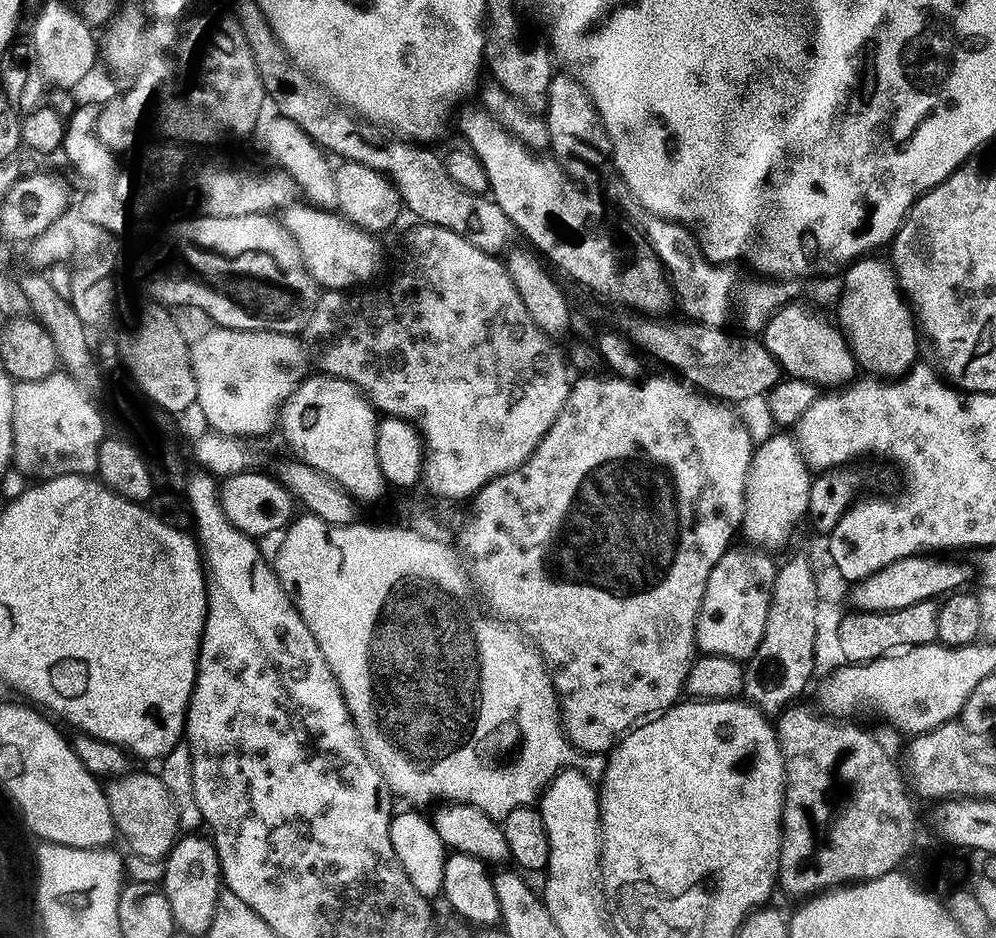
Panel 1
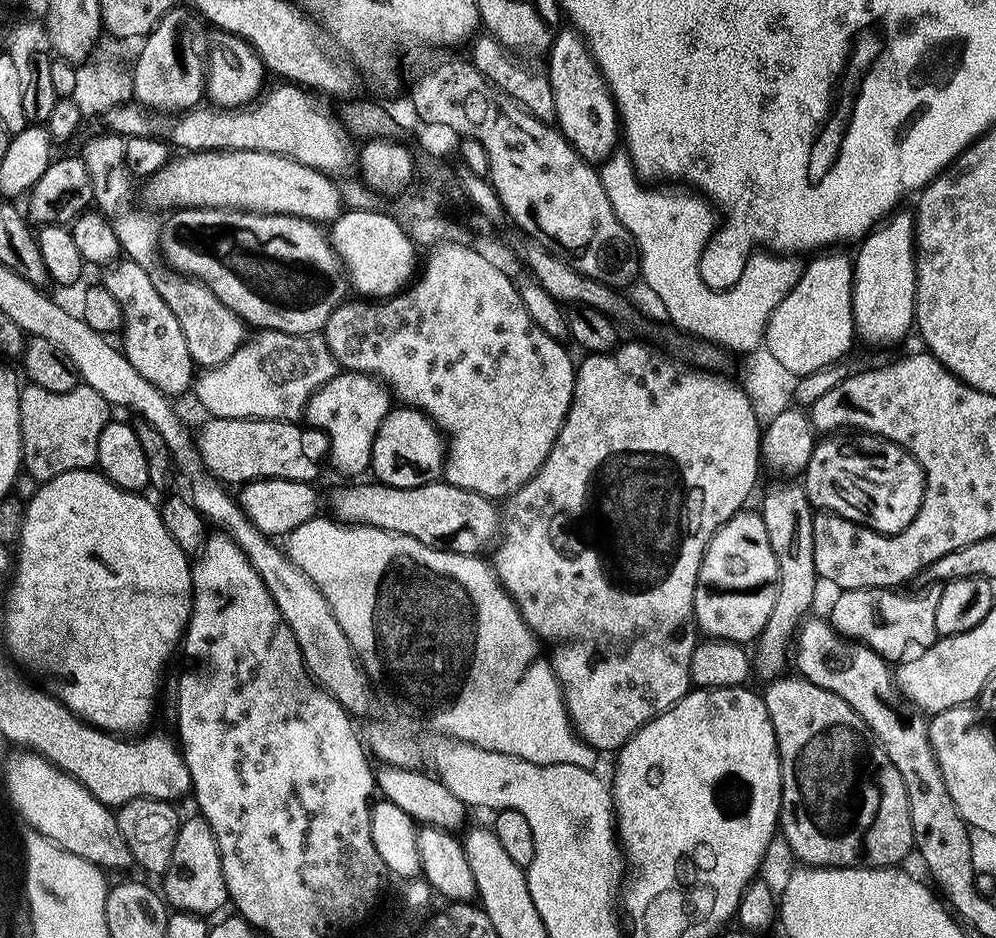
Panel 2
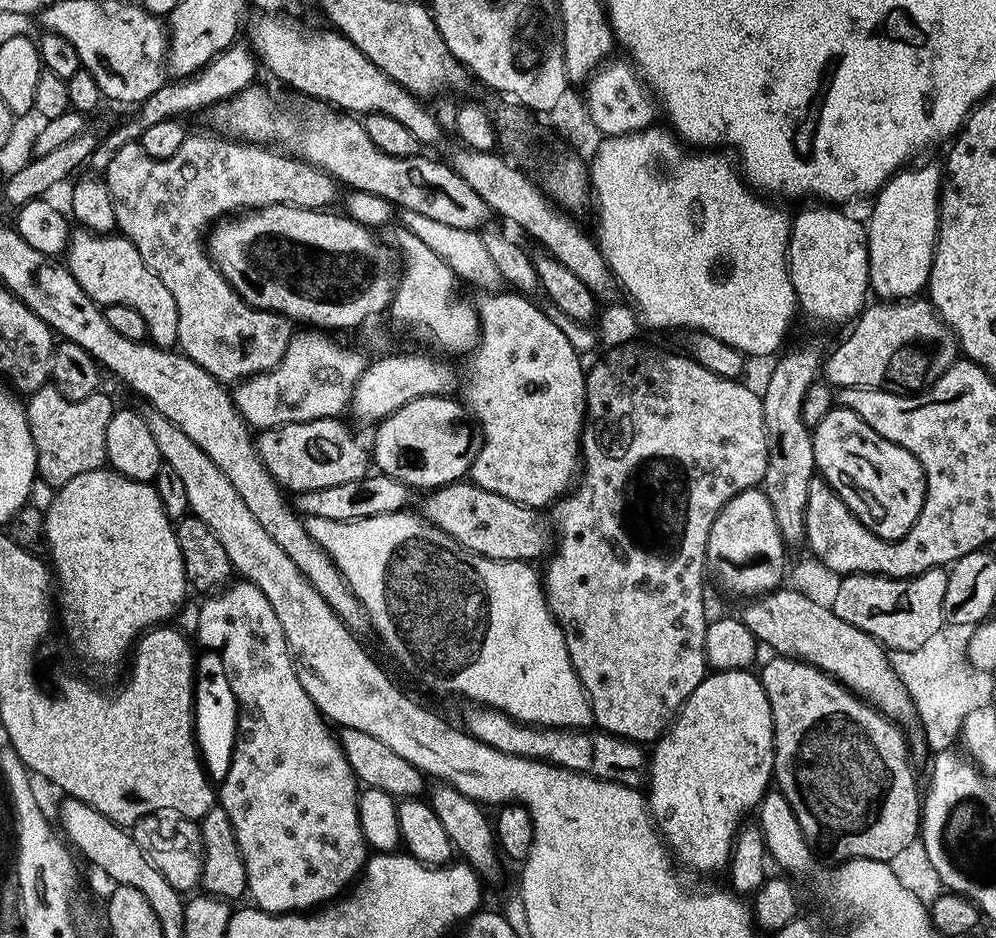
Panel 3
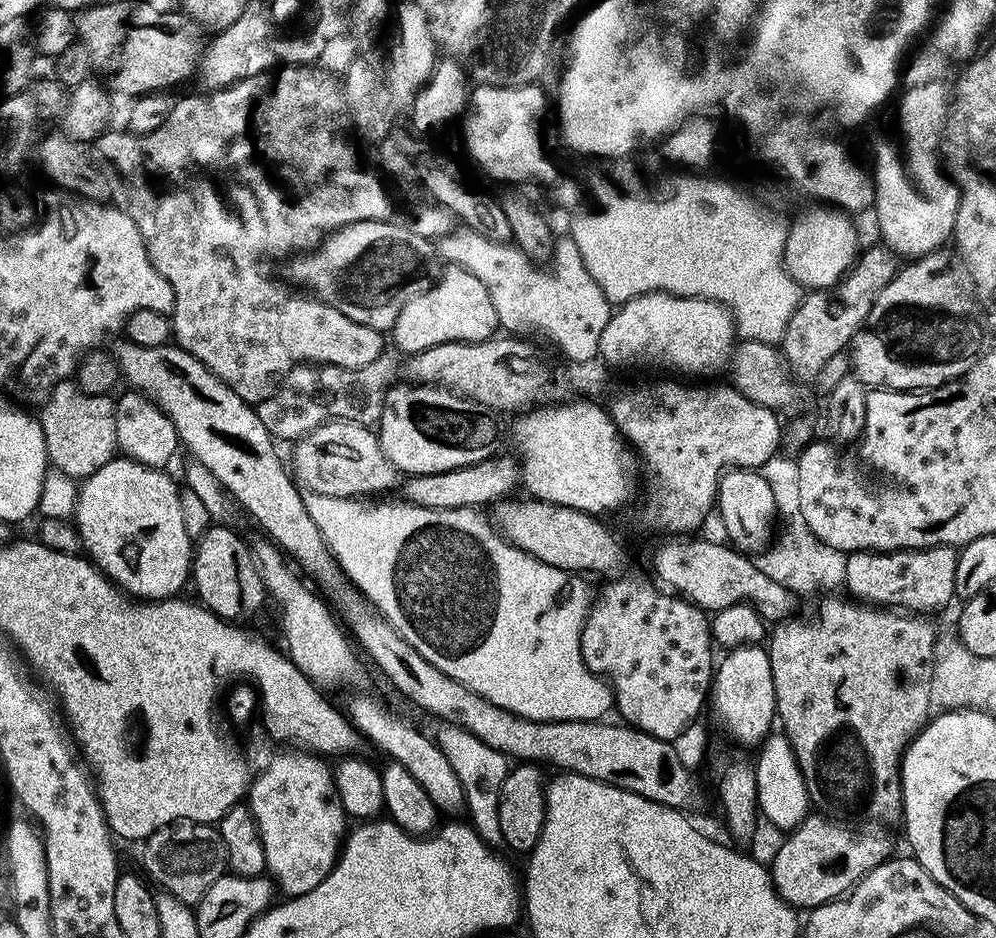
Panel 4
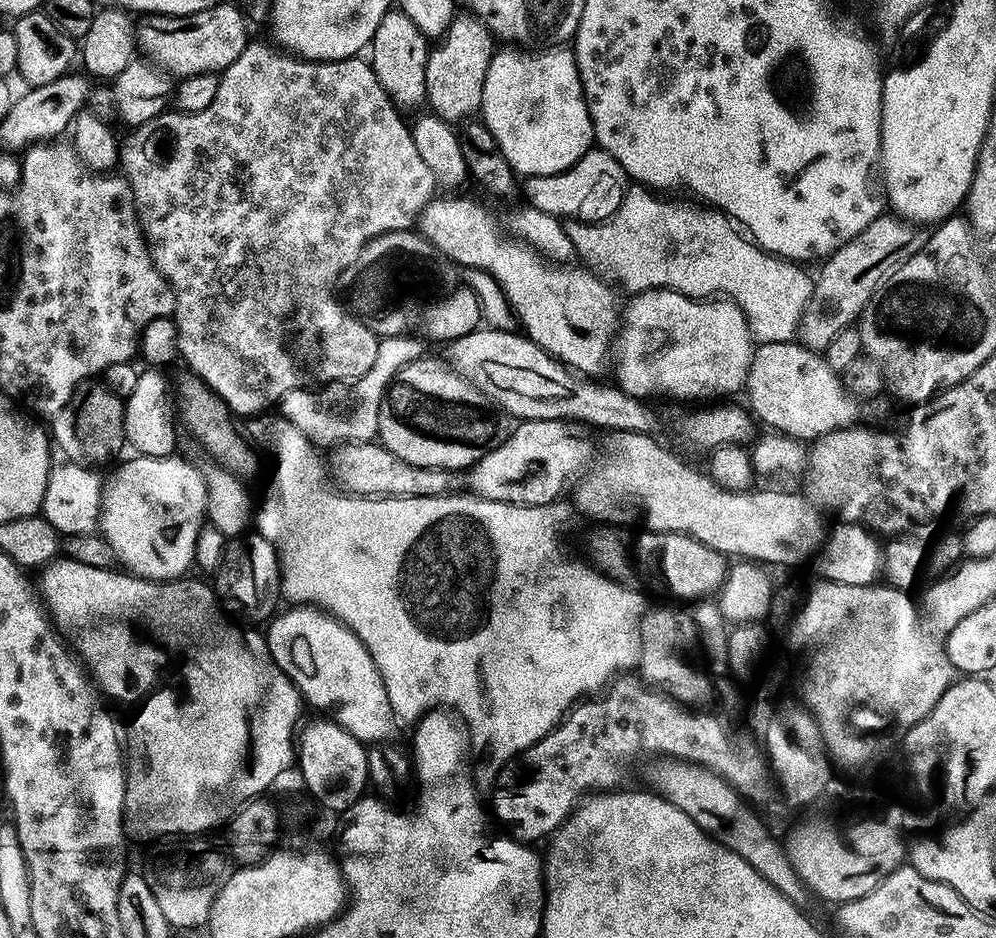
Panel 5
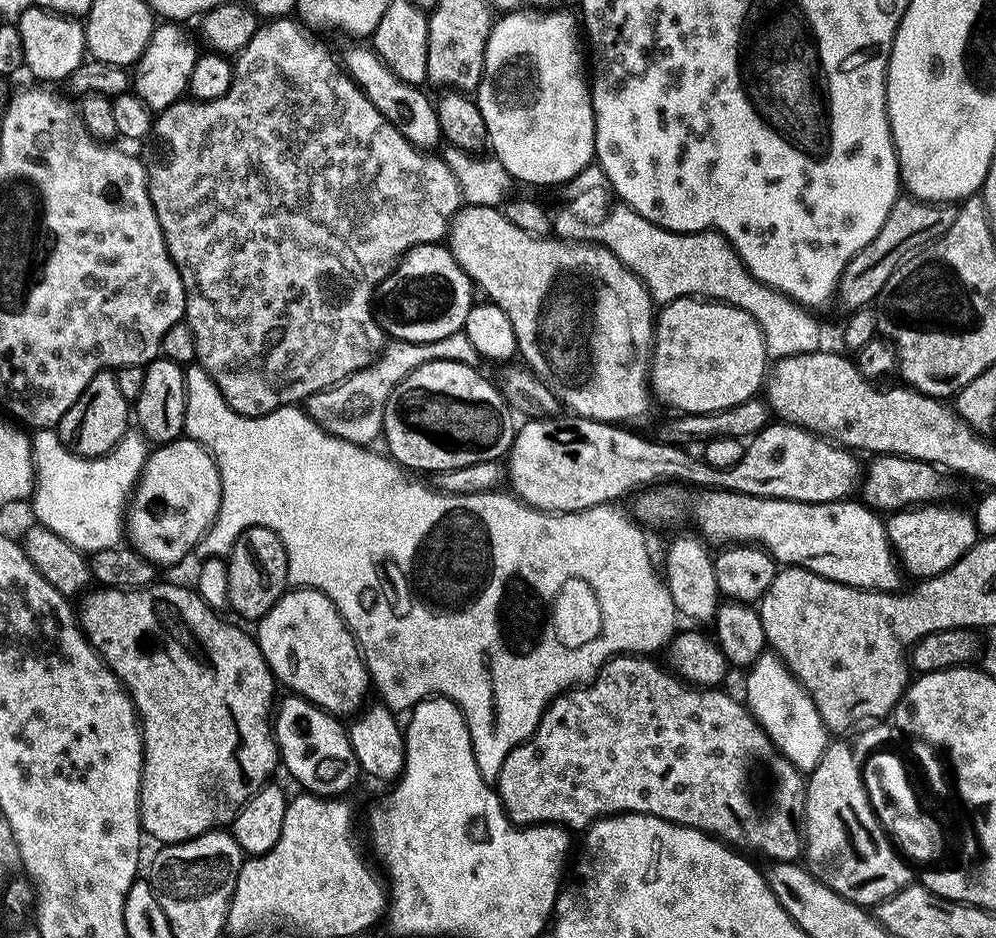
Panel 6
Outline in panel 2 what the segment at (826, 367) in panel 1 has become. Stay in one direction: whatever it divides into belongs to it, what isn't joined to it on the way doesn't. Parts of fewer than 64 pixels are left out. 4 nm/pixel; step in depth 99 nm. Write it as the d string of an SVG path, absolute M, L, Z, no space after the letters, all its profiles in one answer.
M822 252L811 257L790 292L775 307L764 331L764 347L796 377L843 361L855 341L851 257Z

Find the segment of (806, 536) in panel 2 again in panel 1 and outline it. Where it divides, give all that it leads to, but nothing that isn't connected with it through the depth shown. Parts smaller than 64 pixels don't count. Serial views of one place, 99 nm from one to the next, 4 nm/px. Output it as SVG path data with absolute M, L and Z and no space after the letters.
M792 556L777 567L772 583L772 597L766 614L766 628L762 630L762 642L758 650L744 664L743 699L765 714L779 714L793 703L795 696L804 692L808 679L813 679L814 660L814 612L816 604L814 565L804 556Z

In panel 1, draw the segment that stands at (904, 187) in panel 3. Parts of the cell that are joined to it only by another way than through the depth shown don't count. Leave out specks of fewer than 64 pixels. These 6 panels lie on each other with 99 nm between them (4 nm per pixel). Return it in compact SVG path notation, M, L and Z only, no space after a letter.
M869 254L848 265L844 276L844 293L840 292L840 320L839 327L847 340L848 348L857 365L864 368L865 373L876 378L895 378L903 376L913 364L917 363L916 336L918 340L918 324L912 315L911 307L900 290L900 284L896 280L896 270L887 259L879 260L879 255Z

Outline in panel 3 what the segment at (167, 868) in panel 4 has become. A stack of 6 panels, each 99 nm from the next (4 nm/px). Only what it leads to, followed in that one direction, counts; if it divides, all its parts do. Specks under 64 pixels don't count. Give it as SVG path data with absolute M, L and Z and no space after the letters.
M155 812L131 825L130 831L142 854L146 854L150 866L154 866L154 870L158 870L158 874L162 874L162 878L166 878L172 888L188 894L193 891L192 887L200 884L204 865L204 843L197 821L188 820L177 812Z

